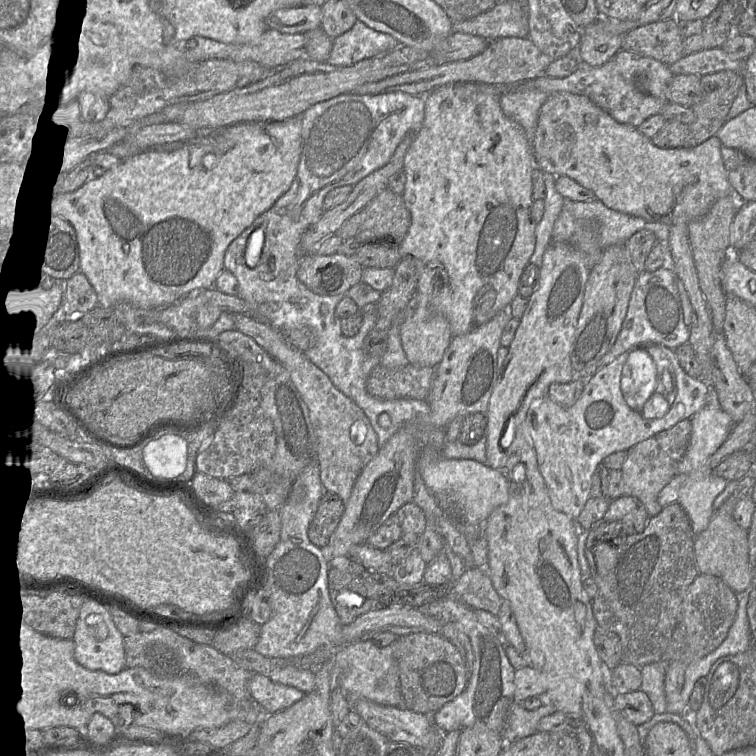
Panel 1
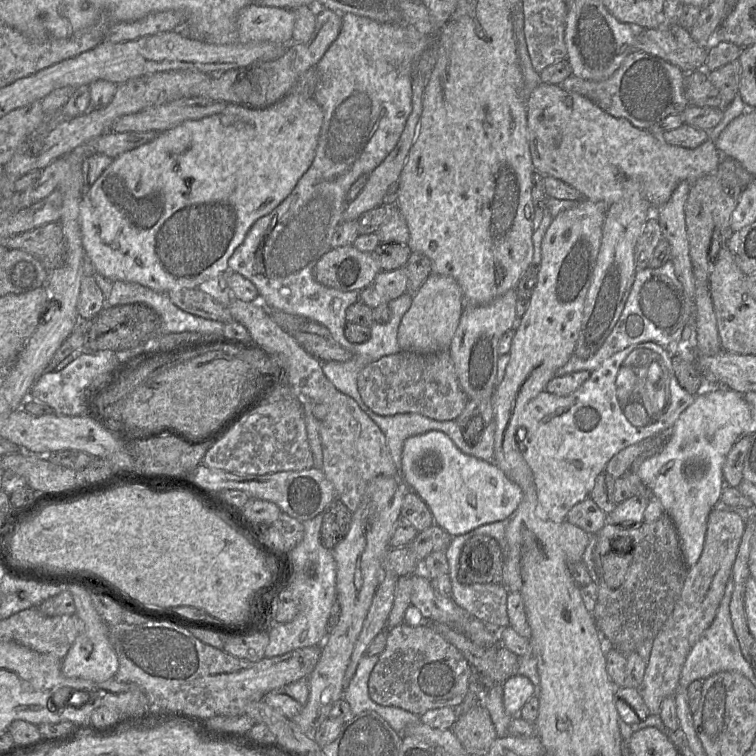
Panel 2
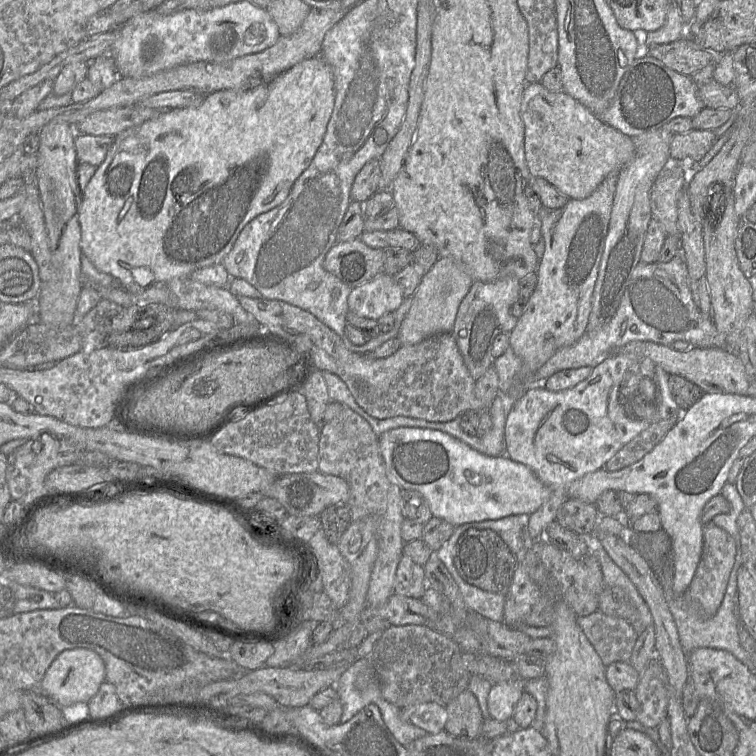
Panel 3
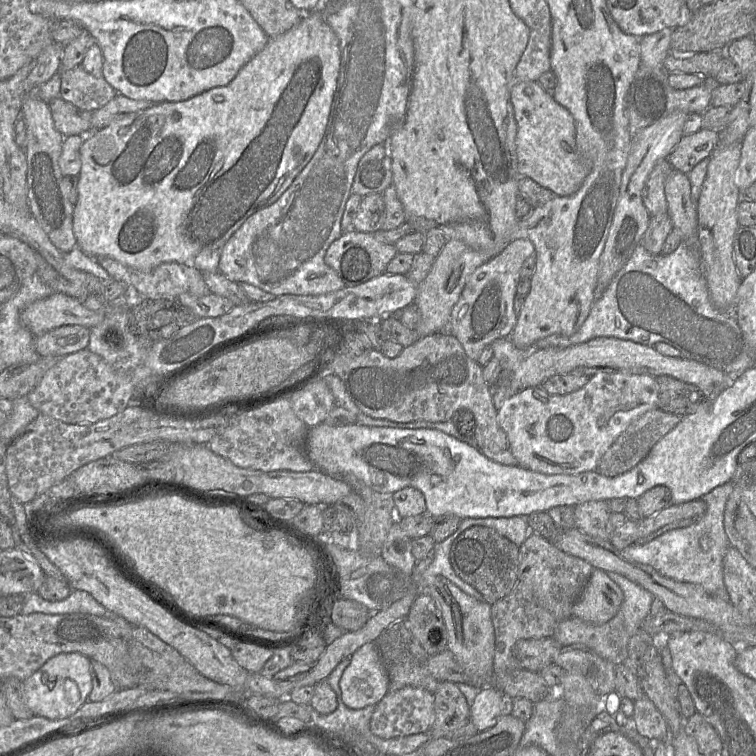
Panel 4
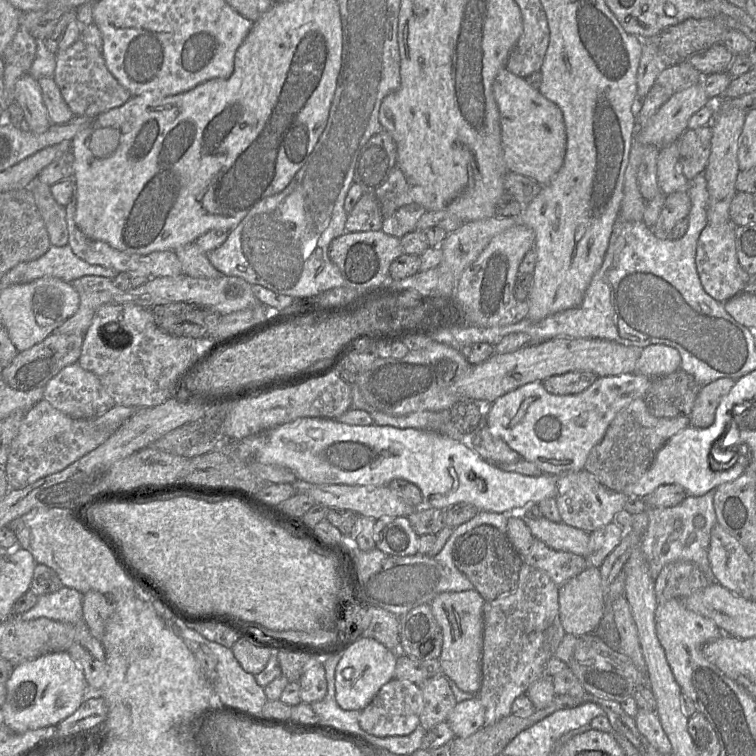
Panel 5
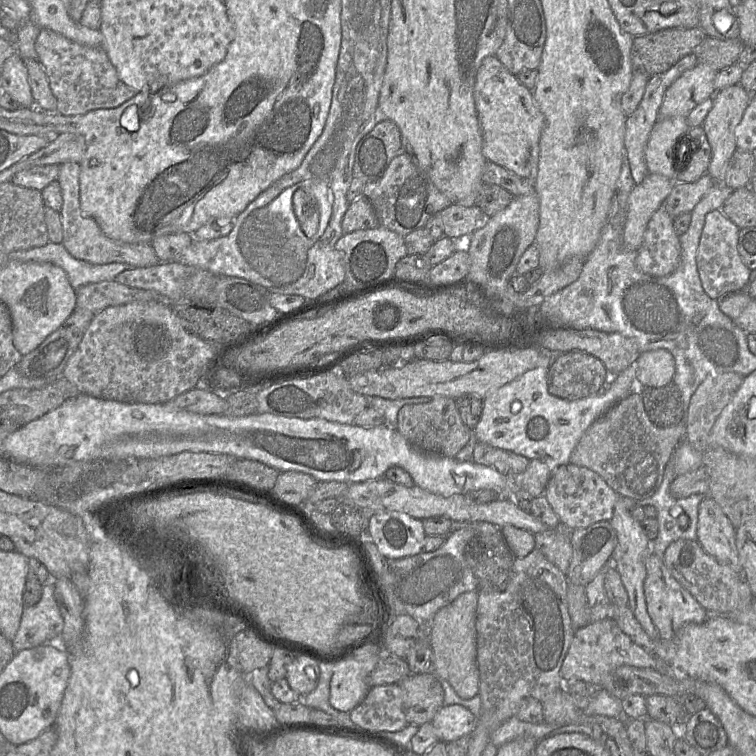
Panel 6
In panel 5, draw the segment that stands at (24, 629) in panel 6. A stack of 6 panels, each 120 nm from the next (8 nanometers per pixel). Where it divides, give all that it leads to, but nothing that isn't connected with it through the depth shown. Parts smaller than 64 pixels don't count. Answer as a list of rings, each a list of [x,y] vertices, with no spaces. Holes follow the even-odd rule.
[[[63,586],[54,593],[39,595],[36,605],[21,614],[25,621],[42,617],[75,625],[83,619],[83,594]]]

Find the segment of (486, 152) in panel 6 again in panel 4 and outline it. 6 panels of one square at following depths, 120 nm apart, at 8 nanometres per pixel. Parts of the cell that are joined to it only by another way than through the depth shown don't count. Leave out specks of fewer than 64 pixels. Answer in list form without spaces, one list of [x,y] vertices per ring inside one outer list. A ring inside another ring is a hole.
[[[517,80],[511,88],[510,100],[518,127],[515,143],[519,175],[533,179],[557,196],[576,193],[590,173],[591,164],[577,150],[571,113],[536,81]]]

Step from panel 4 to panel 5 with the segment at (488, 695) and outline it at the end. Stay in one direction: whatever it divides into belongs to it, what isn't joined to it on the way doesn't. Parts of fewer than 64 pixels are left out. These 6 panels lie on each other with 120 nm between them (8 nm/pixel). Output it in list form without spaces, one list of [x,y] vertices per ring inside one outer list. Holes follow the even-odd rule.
[[[478,696],[457,703],[446,722],[456,737],[466,738],[484,727],[485,708]]]

